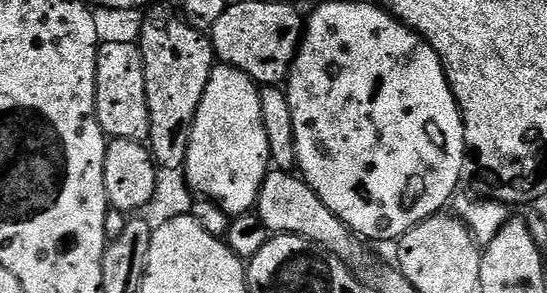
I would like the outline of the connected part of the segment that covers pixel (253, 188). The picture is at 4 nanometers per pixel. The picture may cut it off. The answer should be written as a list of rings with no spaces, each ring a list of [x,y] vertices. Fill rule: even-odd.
[[[218,65],[208,77],[200,109],[196,109],[184,168],[187,185],[195,196],[209,199],[229,217],[257,208],[258,194],[272,170],[261,96],[259,84],[240,69]]]

